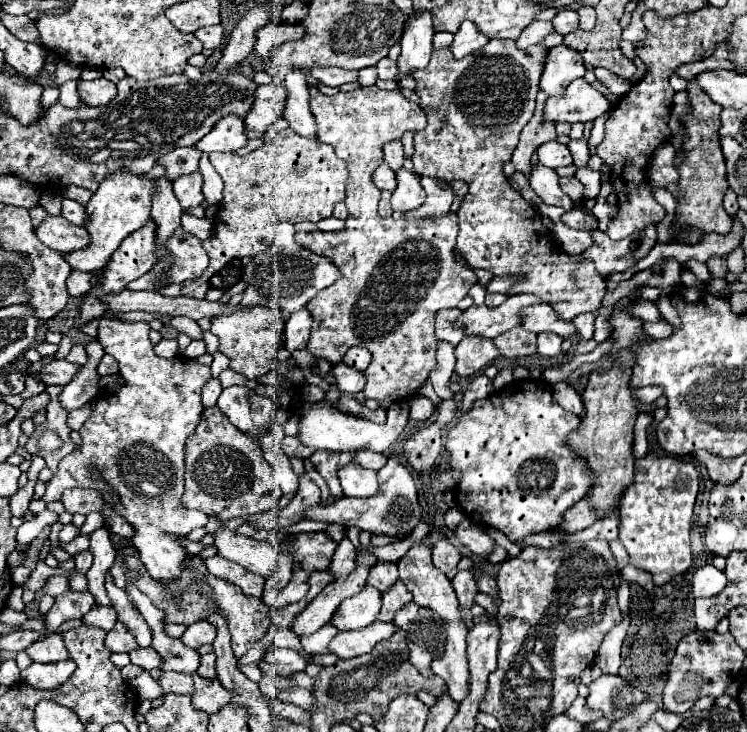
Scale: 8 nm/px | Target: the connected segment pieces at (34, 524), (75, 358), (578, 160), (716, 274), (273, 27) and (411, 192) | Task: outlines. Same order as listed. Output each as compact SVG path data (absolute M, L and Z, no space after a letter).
M41 512L41 514L35 516L35 520L21 524L19 530L17 530L17 544L19 544L19 546L31 544L31 540L35 540L47 524L55 524L57 518L59 518L57 514L43 514L43 512Z
M77 344L77 346L73 346L71 352L67 354L67 360L69 360L69 362L77 362L77 364L83 366L85 362L89 360L89 356L85 354L85 348L83 348L81 344Z
M581 138L581 140L571 140L569 142L569 150L573 154L573 164L579 166L579 168L585 168L587 162L589 162L589 146L587 146L587 138Z
M711 256L711 258L707 260L707 266L709 266L709 272L711 272L713 278L727 278L727 274L729 274L727 262L725 262L725 258L721 258L721 256Z
M285 22L265 24L255 32L257 40L253 46L253 54L259 58L267 58L271 50L275 50L279 44L287 40L297 40L303 34L305 34L305 28L301 28L301 24L285 24Z
M399 168L395 172L397 188L391 198L393 210L415 210L425 200L425 190L419 182L419 176L409 172L407 168Z

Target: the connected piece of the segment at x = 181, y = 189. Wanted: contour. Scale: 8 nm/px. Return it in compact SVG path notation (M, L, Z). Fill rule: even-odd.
M199 172L187 174L187 176L179 176L173 182L173 192L177 196L177 200L181 202L183 210L195 208L203 202L203 194L201 194L201 186L203 186L203 178Z

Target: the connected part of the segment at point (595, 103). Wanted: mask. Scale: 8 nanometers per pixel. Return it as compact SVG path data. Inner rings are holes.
M585 78L573 80L561 96L547 98L545 118L551 122L587 122L607 114L609 100Z

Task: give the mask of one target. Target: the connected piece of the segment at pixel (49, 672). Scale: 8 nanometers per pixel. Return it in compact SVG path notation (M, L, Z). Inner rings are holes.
M73 660L55 662L55 664L33 662L27 670L21 672L21 680L33 688L57 688L65 684L73 672L75 672Z

